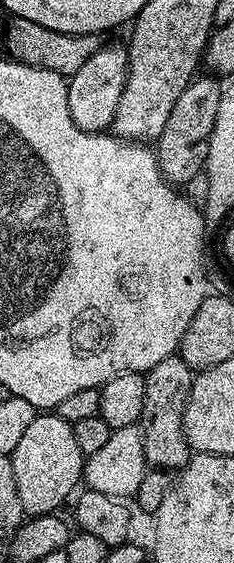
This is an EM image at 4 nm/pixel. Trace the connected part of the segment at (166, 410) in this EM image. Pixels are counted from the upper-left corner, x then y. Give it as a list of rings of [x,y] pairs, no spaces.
[[[178,354],[161,358],[161,362],[157,362],[157,366],[146,373],[145,406],[137,426],[143,432],[148,469],[174,473],[185,467],[193,455],[183,429],[183,415],[191,393],[192,379],[193,369]]]

